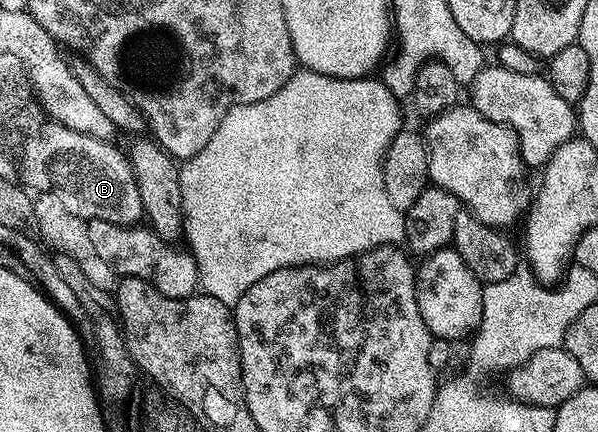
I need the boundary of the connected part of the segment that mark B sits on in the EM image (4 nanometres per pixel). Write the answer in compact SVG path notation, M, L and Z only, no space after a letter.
M53 124L50 127L42 138L30 144L25 156L24 179L32 189L40 192L48 187L59 196L67 211L88 221L105 220L121 226L140 223L143 211L139 188L126 155L122 151L120 154L112 141L87 136L66 126Z

